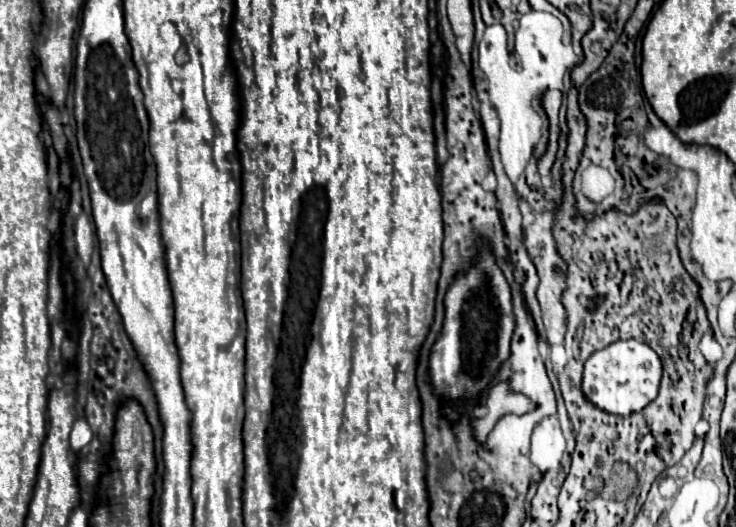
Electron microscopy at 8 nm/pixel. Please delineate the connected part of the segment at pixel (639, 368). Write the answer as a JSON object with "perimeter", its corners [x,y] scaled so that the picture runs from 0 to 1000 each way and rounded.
{"perimeter":[[[840,645],[813,668],[807,668],[793,691],[793,721],[791,748],[810,774],[853,789],[859,782],[870,782],[878,767],[883,767],[894,748],[894,729],[899,713],[899,687],[891,668],[867,645]]]}

